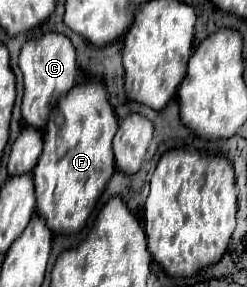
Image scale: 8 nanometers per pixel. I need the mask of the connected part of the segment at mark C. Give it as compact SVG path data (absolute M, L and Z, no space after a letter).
M46 33L40 39L28 39L20 49L18 67L24 77L24 97L22 97L22 119L34 129L46 127L46 117L56 99L68 93L76 81L76 53L70 39L62 33Z

